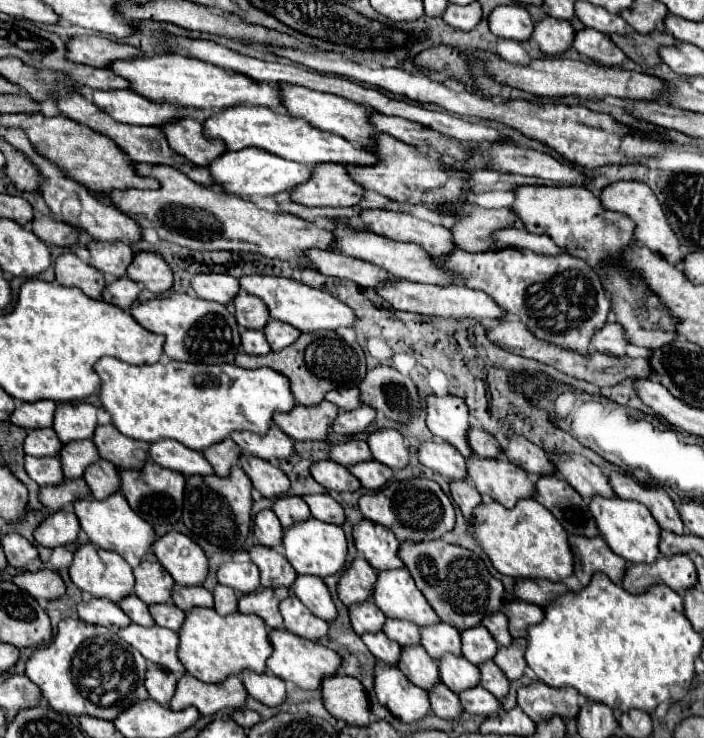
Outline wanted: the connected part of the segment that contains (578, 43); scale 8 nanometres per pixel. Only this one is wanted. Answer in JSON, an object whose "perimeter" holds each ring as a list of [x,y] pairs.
{"perimeter":[[[596,29],[578,31],[576,39],[574,39],[574,49],[580,55],[584,55],[604,67],[618,67],[626,59],[626,55],[612,43],[612,39],[608,39],[608,35],[600,33]]]}

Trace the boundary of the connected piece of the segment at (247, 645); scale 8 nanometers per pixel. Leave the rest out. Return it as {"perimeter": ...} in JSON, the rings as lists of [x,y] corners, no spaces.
{"perimeter":[[[196,607],[186,613],[186,621],[180,629],[180,661],[186,673],[204,683],[220,683],[230,675],[242,675],[244,671],[264,673],[266,661],[272,655],[270,629],[262,617],[256,615],[218,615],[214,609]]]}

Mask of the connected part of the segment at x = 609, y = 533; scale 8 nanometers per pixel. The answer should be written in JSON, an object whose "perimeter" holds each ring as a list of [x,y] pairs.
{"perimeter":[[[592,497],[590,501],[590,513],[594,515],[598,529],[610,549],[624,557],[628,563],[654,563],[660,557],[660,525],[652,517],[652,513],[636,501],[624,501],[624,499],[606,499],[606,497]]]}

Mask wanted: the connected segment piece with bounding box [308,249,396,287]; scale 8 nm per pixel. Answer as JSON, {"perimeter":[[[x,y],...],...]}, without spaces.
{"perimeter":[[[308,249],[308,261],[312,261],[312,269],[338,279],[354,281],[362,287],[376,287],[380,281],[396,279],[384,269],[366,263],[356,257],[348,257],[336,251],[324,251],[324,249]]]}

